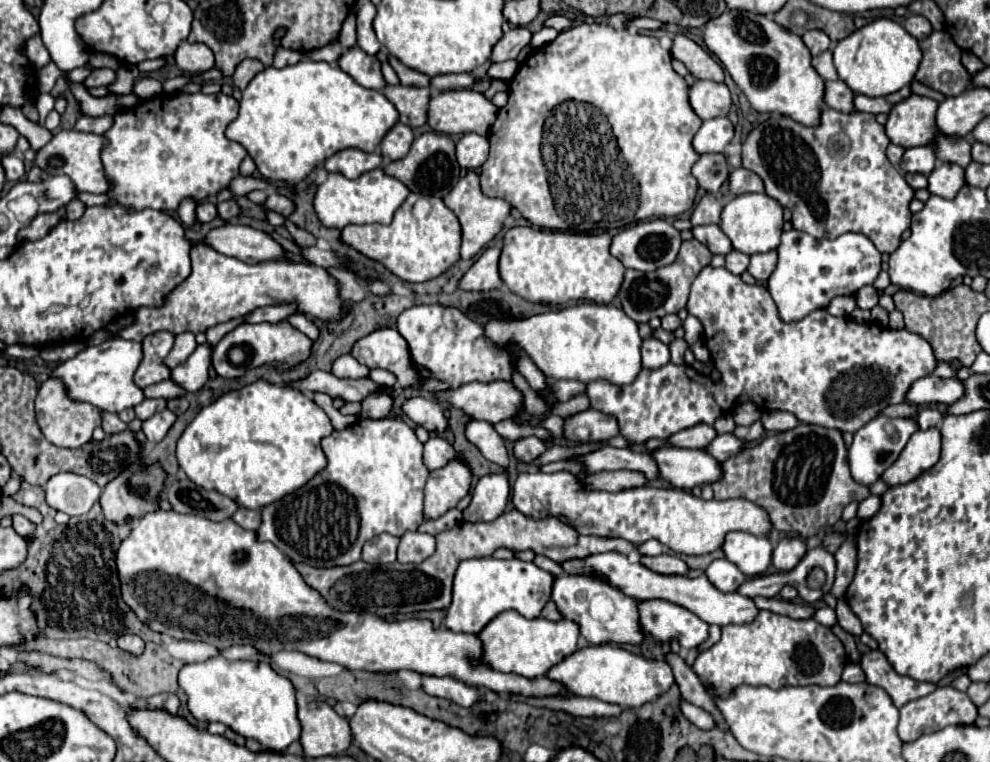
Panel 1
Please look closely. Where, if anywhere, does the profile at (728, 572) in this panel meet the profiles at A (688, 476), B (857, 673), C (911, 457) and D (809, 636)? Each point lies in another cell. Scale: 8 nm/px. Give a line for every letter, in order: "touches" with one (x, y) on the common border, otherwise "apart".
A: apart
B: apart
C: apart
D: apart

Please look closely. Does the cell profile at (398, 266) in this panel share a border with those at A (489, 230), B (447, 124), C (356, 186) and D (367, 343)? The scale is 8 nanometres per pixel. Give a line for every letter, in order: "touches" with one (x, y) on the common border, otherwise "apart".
A: touches (458, 222)
B: apart
C: touches (378, 222)
D: apart

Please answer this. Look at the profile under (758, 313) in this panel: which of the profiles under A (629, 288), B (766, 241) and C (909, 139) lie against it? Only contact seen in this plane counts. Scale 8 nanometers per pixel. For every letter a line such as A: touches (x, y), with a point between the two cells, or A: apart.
A: touches (692, 283)
B: apart
C: apart

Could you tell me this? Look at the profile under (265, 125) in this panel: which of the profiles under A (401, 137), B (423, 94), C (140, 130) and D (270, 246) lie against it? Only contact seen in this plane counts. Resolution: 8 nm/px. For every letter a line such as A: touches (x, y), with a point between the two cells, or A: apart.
A: touches (386, 133)
B: touches (392, 104)
C: touches (235, 140)
D: apart

